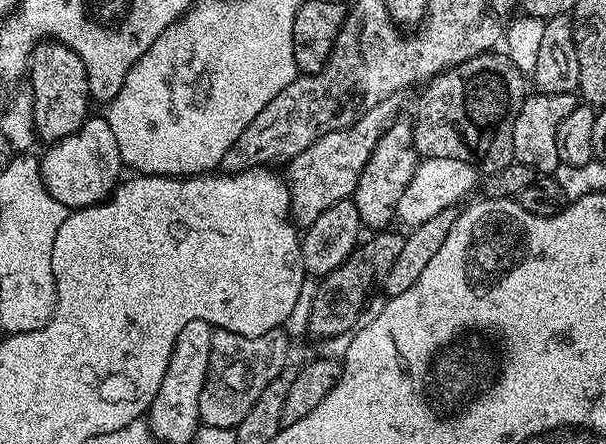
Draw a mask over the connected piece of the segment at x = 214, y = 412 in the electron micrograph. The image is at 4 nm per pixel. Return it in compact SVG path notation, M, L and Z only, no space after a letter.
M214 329L211 336L211 360L203 392L199 392L199 416L202 423L215 428L236 428L251 412L251 404L259 400L263 388L271 380L286 373L285 361L289 358L290 335L284 329L272 330L263 336L239 336L235 332Z

